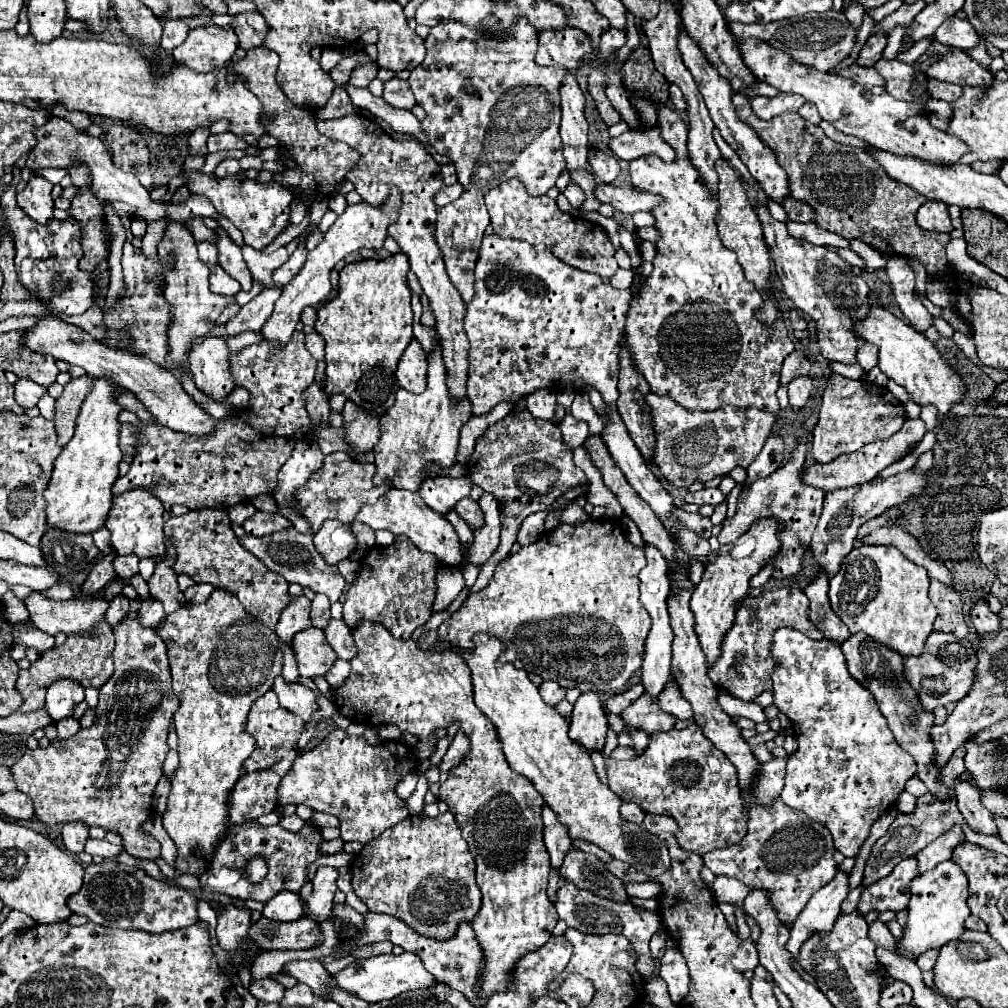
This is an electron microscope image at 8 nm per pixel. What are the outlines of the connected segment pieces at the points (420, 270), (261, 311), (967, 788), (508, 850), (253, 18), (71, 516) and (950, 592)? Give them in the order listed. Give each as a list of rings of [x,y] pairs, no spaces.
[[[350,114],[338,120],[316,122],[316,128],[320,134],[332,140],[340,140],[360,154],[356,166],[348,170],[346,180],[354,184],[356,192],[362,196],[364,202],[372,206],[384,204],[392,186],[398,186],[404,192],[404,204],[400,208],[400,216],[396,224],[388,228],[388,234],[398,242],[400,250],[408,256],[410,270],[418,276],[418,282],[424,294],[428,296],[430,310],[434,312],[434,318],[436,318],[434,330],[442,346],[442,360],[446,366],[446,378],[448,378],[448,394],[456,400],[462,400],[466,396],[470,342],[462,328],[464,312],[466,312],[464,302],[460,300],[460,294],[456,294],[456,288],[452,288],[452,282],[448,280],[444,260],[440,256],[440,248],[434,240],[434,230],[436,230],[434,194],[442,186],[440,166],[420,144],[412,140],[394,140],[374,120],[368,120],[362,114]]]
[[[278,286],[262,290],[254,300],[250,300],[246,306],[242,306],[234,318],[230,318],[226,322],[228,336],[236,336],[246,330],[258,332],[264,326],[264,322],[268,320],[268,316],[272,314],[272,308],[274,308],[274,302],[278,300],[278,296],[280,296]]]
[[[956,780],[956,798],[958,798],[958,810],[966,818],[968,826],[978,834],[998,836],[996,822],[992,814],[980,804],[980,790],[968,782]]]
[[[360,624],[360,628],[354,630],[354,640],[360,652],[356,660],[350,662],[352,672],[346,684],[334,690],[334,702],[340,714],[364,726],[378,728],[380,724],[382,726],[394,724],[402,732],[410,732],[412,736],[418,738],[418,744],[414,748],[418,760],[426,760],[434,754],[438,742],[436,730],[448,728],[452,722],[458,722],[460,730],[468,736],[472,744],[470,752],[460,760],[460,764],[450,770],[446,784],[440,786],[440,800],[444,800],[450,812],[456,816],[462,836],[468,842],[468,848],[476,860],[476,880],[482,890],[482,908],[476,916],[476,922],[472,922],[472,928],[486,954],[480,998],[488,1000],[494,992],[502,992],[512,986],[508,972],[512,972],[516,960],[544,946],[552,936],[550,930],[558,922],[556,908],[546,896],[550,864],[548,864],[548,852],[544,852],[542,842],[544,800],[540,792],[536,792],[536,788],[524,776],[516,776],[516,772],[508,768],[496,726],[474,704],[470,672],[464,660],[460,660],[460,656],[456,656],[454,652],[432,652],[432,650],[424,652],[418,648],[414,640],[392,638],[392,634],[388,634],[386,628],[380,628],[380,624]]]
[[[240,12],[236,14],[236,22],[230,24],[240,40],[242,50],[250,50],[254,46],[260,46],[264,42],[264,36],[268,34],[268,26],[264,16],[258,12]]]
[[[96,378],[92,390],[86,394],[78,420],[76,420],[76,430],[72,440],[62,448],[62,454],[56,458],[54,464],[54,472],[52,472],[52,480],[44,492],[44,498],[48,502],[48,526],[54,528],[62,528],[68,532],[76,532],[76,534],[90,534],[96,532],[98,528],[104,526],[106,516],[112,508],[112,484],[118,478],[118,464],[122,460],[122,450],[118,446],[118,432],[120,432],[120,422],[118,422],[118,414],[124,410],[116,398],[118,394],[122,394],[124,388],[114,384],[108,378]]]
[[[930,580],[930,598],[938,610],[934,630],[954,634],[958,640],[962,640],[968,634],[968,624],[964,622],[960,594],[944,582]]]

